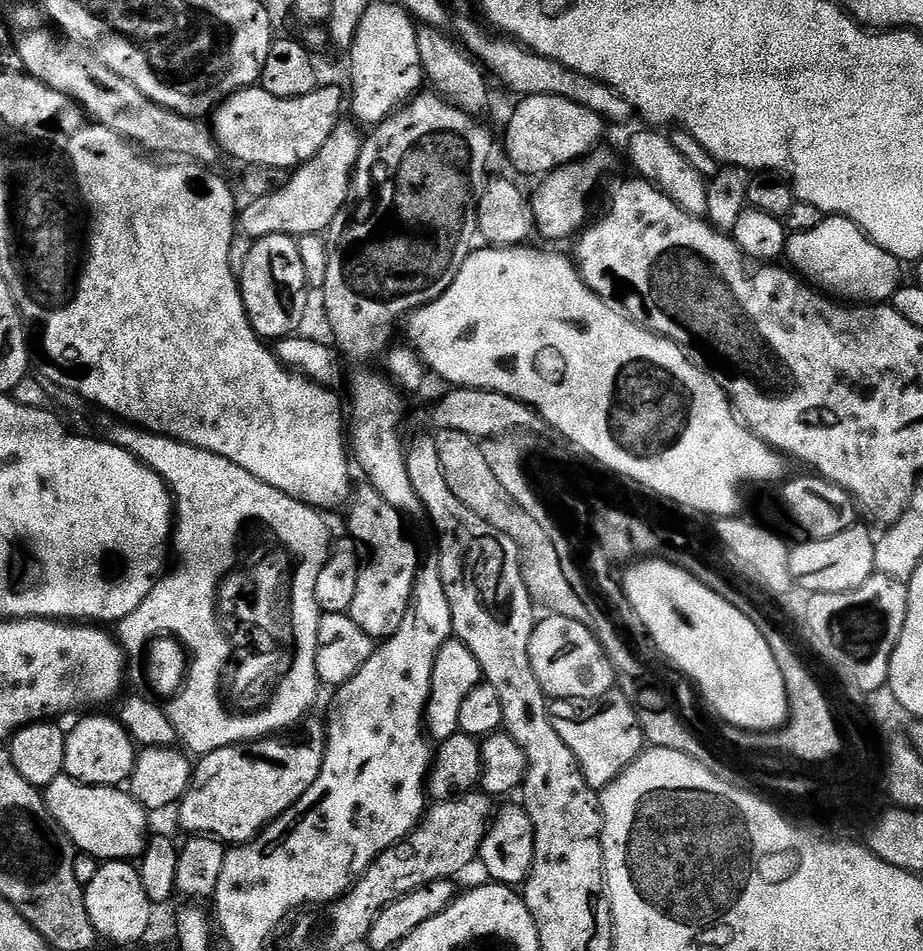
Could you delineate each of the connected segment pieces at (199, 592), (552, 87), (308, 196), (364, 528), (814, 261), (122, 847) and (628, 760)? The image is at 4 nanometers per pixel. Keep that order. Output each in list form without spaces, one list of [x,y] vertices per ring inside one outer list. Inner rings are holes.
[[[116,422],[116,425],[106,433],[106,439],[108,443],[125,448],[127,452],[137,456],[148,467],[153,468],[168,485],[174,497],[174,548],[175,551],[176,548],[180,551],[180,561],[177,562],[173,572],[171,569],[160,577],[154,590],[150,590],[150,594],[146,594],[146,602],[142,602],[142,606],[138,606],[138,610],[134,610],[134,614],[118,621],[118,629],[120,628],[118,639],[120,647],[129,657],[138,656],[140,658],[145,655],[152,640],[161,634],[171,634],[184,645],[185,651],[190,654],[187,679],[180,691],[166,704],[170,726],[174,726],[177,741],[189,753],[202,757],[208,752],[225,748],[231,744],[247,744],[254,740],[262,740],[266,736],[283,733],[285,730],[295,729],[311,713],[308,711],[311,710],[312,703],[316,700],[316,688],[318,689],[314,654],[318,648],[318,622],[322,613],[314,598],[314,585],[318,582],[318,573],[322,570],[334,543],[334,535],[332,536],[327,522],[324,521],[325,513],[312,508],[309,504],[303,504],[290,498],[290,494],[282,494],[282,490],[274,490],[274,486],[266,486],[266,482],[262,482],[258,478],[254,478],[254,474],[242,470],[242,466],[234,466],[234,462],[230,462],[230,458],[222,458],[218,454],[184,444],[169,436],[157,436],[154,432]],[[288,584],[296,584],[296,636],[300,636],[300,656],[296,656],[296,652],[294,652],[294,638],[292,638],[292,634],[294,634],[294,626],[292,626],[294,600],[288,600]],[[224,622],[238,622],[236,628],[232,630],[232,634],[226,638],[226,643],[224,643],[223,637]],[[256,622],[264,622],[264,634]],[[216,694],[230,694],[230,716],[224,716],[224,708],[220,708],[220,700],[216,700]]]
[[[460,16],[457,20],[455,17],[454,28],[455,24],[456,32],[460,35],[460,38],[458,37],[459,43],[466,49],[467,54],[479,61],[493,77],[496,75],[510,91],[517,92],[517,97],[557,96],[558,98],[570,98],[570,102],[576,102],[578,106],[586,106],[586,110],[594,110],[594,114],[601,116],[609,125],[624,124],[628,119],[633,119],[634,113],[631,106],[610,86],[606,86],[594,78],[586,78],[582,74],[578,74],[574,70],[570,70],[566,66],[562,66],[558,62],[554,62],[545,56],[539,56],[536,52],[532,52],[529,48],[525,48],[523,44],[511,38],[505,38],[500,34],[491,36],[491,34],[487,32],[489,29],[485,27],[483,23],[480,25],[478,21],[471,20],[468,16]]]
[[[341,122],[326,138],[326,146],[301,164],[289,175],[287,182],[277,186],[268,196],[249,199],[238,212],[238,228],[253,241],[270,234],[286,234],[293,238],[314,236],[329,231],[334,218],[349,203],[348,187],[352,185],[352,172],[360,157],[362,132],[355,123]]]
[[[364,482],[361,485],[346,501],[347,535],[366,553],[358,578],[358,590],[354,590],[354,602],[350,602],[347,613],[373,642],[383,642],[392,637],[394,630],[402,626],[402,618],[406,618],[416,581],[416,569],[422,563],[422,556],[416,553],[416,544],[404,529],[405,517],[394,510],[394,506],[390,506],[390,502],[386,502],[386,498],[382,498],[382,494],[378,494],[371,484]]]
[[[828,216],[818,226],[814,226],[814,230],[791,233],[788,238],[786,260],[789,260],[787,263],[809,285],[815,286],[821,293],[832,298],[839,298],[844,302],[855,302],[860,306],[891,301],[892,295],[902,287],[902,279],[900,280],[901,261],[886,250],[882,250],[858,225],[841,216]]]
[[[59,776],[43,789],[44,801],[50,814],[60,823],[60,829],[85,856],[95,856],[97,861],[131,861],[144,851],[150,839],[148,819],[150,813],[123,787],[103,788],[93,784],[79,784],[68,776]]]
[[[620,690],[593,700],[552,700],[548,717],[554,722],[554,730],[558,730],[558,738],[562,738],[562,742],[570,746],[570,754],[578,758],[584,781],[597,790],[613,784],[645,751],[646,741],[633,701]]]

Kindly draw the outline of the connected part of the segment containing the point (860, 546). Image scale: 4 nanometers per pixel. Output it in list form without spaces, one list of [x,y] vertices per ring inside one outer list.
[[[856,522],[852,527],[821,540],[805,539],[797,548],[789,551],[789,573],[792,583],[804,594],[842,594],[846,590],[858,590],[862,582],[866,582],[876,572],[874,554],[876,540],[868,533],[868,528],[862,522]]]

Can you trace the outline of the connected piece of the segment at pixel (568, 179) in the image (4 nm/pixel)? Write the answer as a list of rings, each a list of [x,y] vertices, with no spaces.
[[[593,150],[588,155],[570,164],[562,165],[549,172],[536,189],[530,192],[530,203],[535,231],[548,240],[571,241],[589,223],[588,203],[596,192],[596,187],[604,180],[604,175],[615,166],[616,160],[608,152]]]

